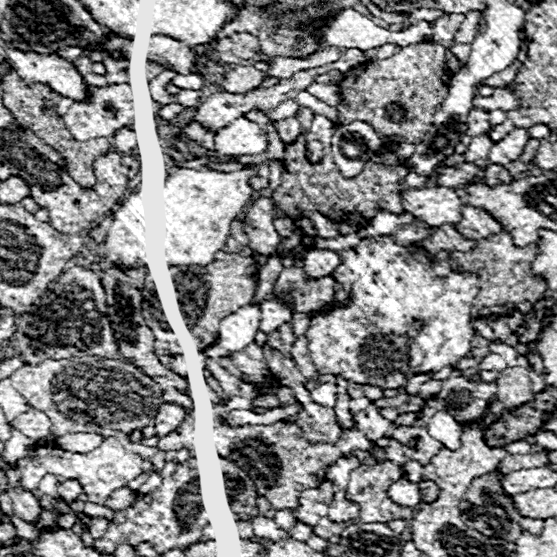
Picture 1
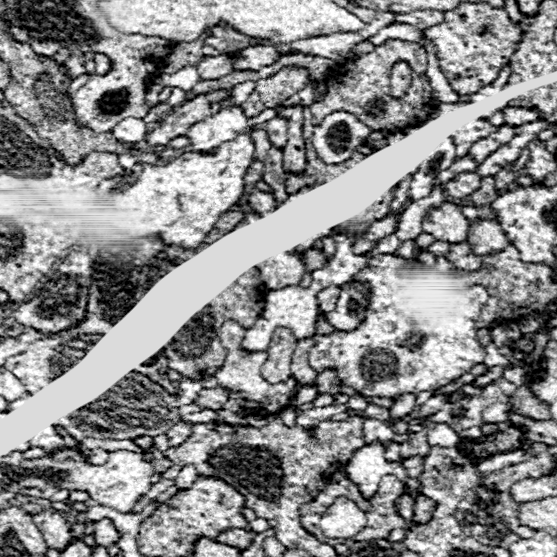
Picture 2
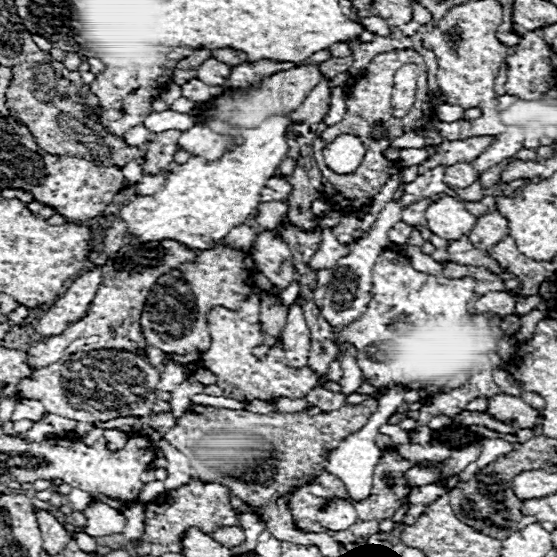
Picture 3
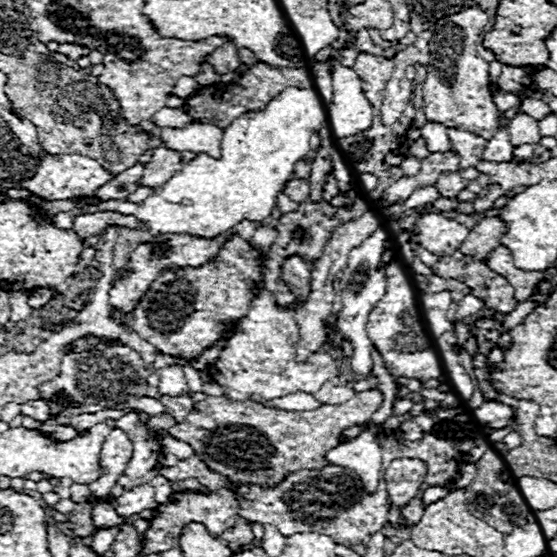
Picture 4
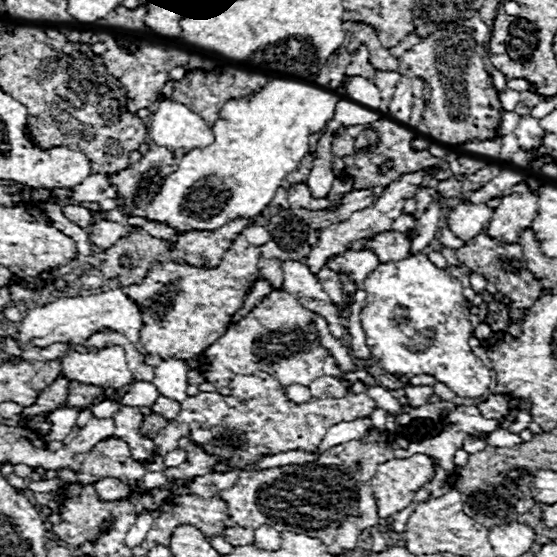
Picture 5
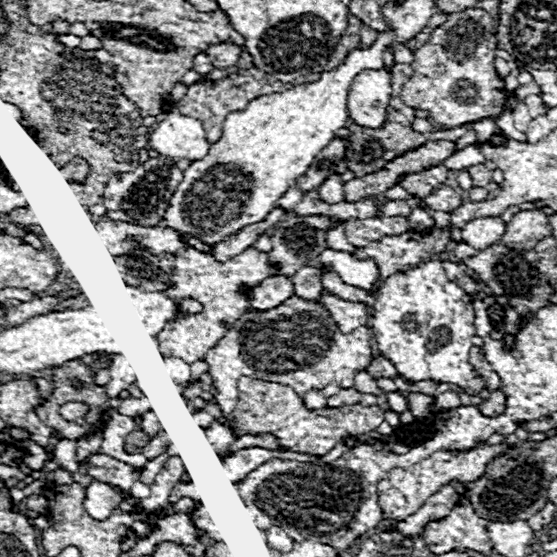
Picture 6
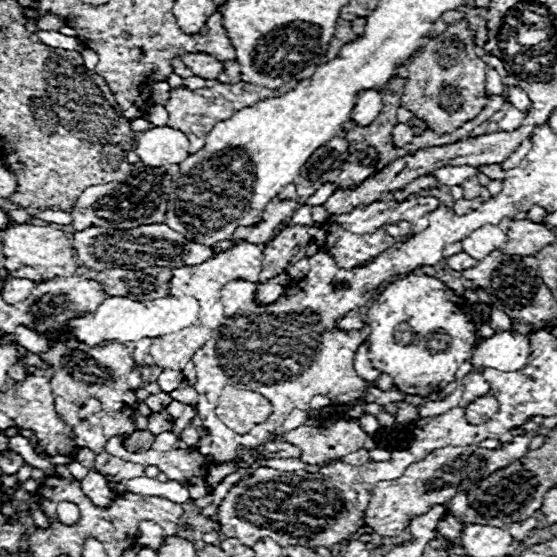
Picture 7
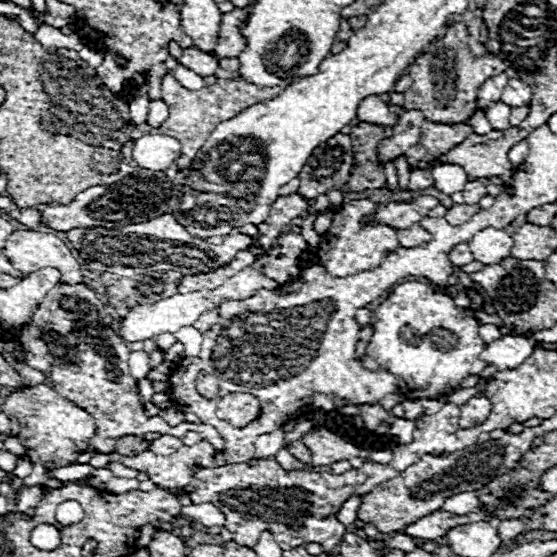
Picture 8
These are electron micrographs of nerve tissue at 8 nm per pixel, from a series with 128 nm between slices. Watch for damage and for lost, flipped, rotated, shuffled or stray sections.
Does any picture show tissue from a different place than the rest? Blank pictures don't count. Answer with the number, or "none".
none

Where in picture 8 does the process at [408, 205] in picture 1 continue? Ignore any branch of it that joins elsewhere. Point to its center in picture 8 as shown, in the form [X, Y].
[491, 247]

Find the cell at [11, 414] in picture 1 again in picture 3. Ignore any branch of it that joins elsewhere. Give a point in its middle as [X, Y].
[6, 410]

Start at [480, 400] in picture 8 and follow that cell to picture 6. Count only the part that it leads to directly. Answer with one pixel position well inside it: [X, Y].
[495, 406]

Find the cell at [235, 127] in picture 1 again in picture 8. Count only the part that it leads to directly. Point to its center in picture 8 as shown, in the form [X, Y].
[156, 153]

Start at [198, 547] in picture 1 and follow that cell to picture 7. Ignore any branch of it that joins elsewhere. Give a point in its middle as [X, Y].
[178, 556]

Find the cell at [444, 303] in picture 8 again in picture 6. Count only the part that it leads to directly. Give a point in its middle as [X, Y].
[426, 326]

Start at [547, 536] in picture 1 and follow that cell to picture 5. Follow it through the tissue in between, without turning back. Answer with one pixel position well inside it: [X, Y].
[509, 542]

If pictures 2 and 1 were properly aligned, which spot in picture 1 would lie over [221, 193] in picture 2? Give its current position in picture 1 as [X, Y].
[241, 204]

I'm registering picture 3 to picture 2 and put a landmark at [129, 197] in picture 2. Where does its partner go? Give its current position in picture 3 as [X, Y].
[136, 208]

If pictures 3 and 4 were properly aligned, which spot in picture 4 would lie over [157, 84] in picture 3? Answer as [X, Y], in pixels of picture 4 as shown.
[169, 77]

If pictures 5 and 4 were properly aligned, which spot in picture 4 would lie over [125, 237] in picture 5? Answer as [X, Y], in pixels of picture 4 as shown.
[128, 243]

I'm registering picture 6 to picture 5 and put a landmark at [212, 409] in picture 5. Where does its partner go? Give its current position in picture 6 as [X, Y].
[222, 408]

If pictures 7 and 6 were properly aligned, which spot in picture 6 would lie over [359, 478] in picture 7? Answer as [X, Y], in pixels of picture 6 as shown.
[368, 472]

